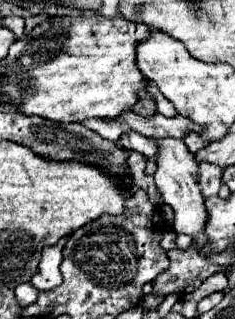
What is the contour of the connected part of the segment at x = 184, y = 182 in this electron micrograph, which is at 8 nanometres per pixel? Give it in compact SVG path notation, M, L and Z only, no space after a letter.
M165 137L165 139L157 139L155 161L157 161L157 173L153 175L155 185L157 185L163 201L167 205L171 205L173 211L175 211L175 221L173 221L175 231L191 235L197 243L205 243L207 241L205 235L203 235L203 225L205 225L205 205L203 205L203 201L205 199L203 199L203 195L197 187L197 161L195 161L195 155L189 153L183 139Z

